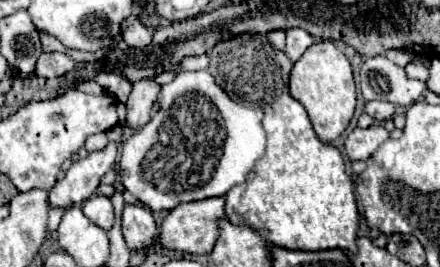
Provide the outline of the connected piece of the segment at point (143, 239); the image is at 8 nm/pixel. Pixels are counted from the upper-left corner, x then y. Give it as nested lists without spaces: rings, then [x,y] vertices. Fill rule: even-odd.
[[[140,202],[126,204],[122,212],[122,234],[128,248],[132,250],[152,246],[158,236],[158,226],[154,222],[152,210]]]

